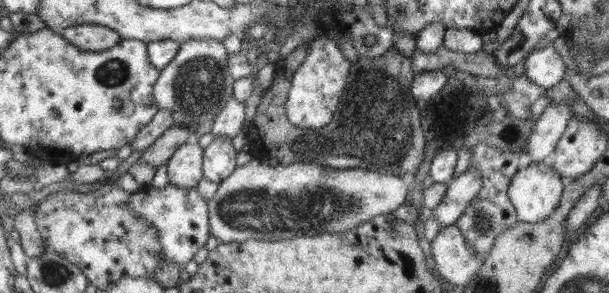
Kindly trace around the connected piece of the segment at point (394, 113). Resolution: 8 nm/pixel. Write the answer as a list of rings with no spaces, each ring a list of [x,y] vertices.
[[[300,45],[287,58],[275,63],[275,81],[261,96],[262,101],[246,135],[251,157],[256,157],[260,161],[276,159],[276,163],[280,163],[280,165],[318,163],[318,165],[328,165],[328,167],[334,167],[334,169],[356,169],[358,167],[363,171],[370,169],[373,172],[400,176],[412,172],[421,175],[424,170],[421,161],[424,159],[426,139],[424,139],[424,131],[422,131],[422,125],[420,125],[420,113],[418,113],[416,101],[414,101],[414,97],[410,97],[410,85],[415,75],[411,68],[411,56],[404,56],[402,52],[390,50],[384,56],[376,56],[373,59],[363,58],[364,63],[362,63],[362,57],[359,57],[356,63],[350,63],[347,72],[348,85],[342,90],[342,97],[334,112],[334,119],[330,123],[330,125],[338,125],[338,131],[328,131],[328,135],[326,135],[326,127],[324,129],[310,129],[310,131],[298,129],[290,123],[285,112],[287,97],[291,88],[289,79],[293,77],[293,73],[305,60],[307,50],[304,45]]]

